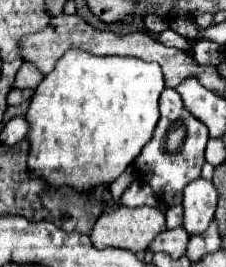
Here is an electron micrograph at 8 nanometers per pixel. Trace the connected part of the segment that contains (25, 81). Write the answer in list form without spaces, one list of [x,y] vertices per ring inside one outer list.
[[[24,62],[16,74],[16,88],[36,88],[42,82],[42,72],[32,64],[32,62]]]

